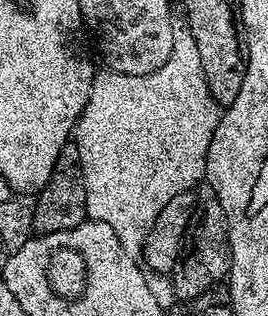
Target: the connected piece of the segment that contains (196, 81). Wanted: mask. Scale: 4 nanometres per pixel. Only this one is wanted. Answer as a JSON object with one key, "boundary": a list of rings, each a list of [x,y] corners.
{"boundary":[[[185,24],[174,25],[171,56],[167,56],[163,68],[143,76],[104,73],[94,77],[91,96],[87,96],[87,104],[75,127],[81,179],[85,181],[85,212],[92,221],[108,224],[111,232],[119,236],[119,244],[123,244],[125,251],[137,256],[142,253],[148,230],[166,207],[167,200],[175,200],[175,196],[192,191],[192,186],[202,185],[207,148],[211,148],[219,107],[207,88],[195,36],[191,36]]]}

